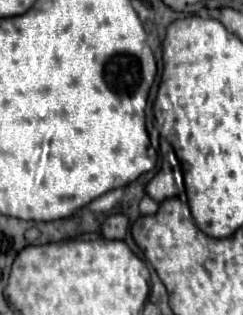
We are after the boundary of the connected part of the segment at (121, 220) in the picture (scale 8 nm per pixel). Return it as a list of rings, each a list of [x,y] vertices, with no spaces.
[[[110,215],[102,223],[102,235],[106,239],[124,239],[128,231],[128,219],[124,215]]]

